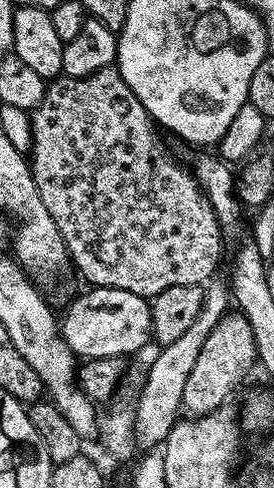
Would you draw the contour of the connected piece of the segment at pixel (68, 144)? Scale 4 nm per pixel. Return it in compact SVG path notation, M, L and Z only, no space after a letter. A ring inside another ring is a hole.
M116 67L104 68L83 78L71 78L62 74L50 79L45 86L44 98L36 108L32 109L30 124L33 135L31 167L35 186L39 186L39 198L43 198L43 206L47 206L47 214L51 214L51 218L55 218L55 226L59 226L59 234L63 234L63 242L69 252L72 267L77 267L77 272L86 280L86 285L94 288L131 290L131 294L152 298L163 290L167 290L167 286L191 286L192 284L204 285L206 283L205 279L216 270L217 262L221 258L223 229L217 223L215 214L209 205L209 199L197 185L192 171L186 165L184 168L179 161L172 160L168 150L161 148L155 121L149 117L149 112L143 106L143 102L139 102L139 98L135 98L131 86L127 86L127 82L123 82Z

